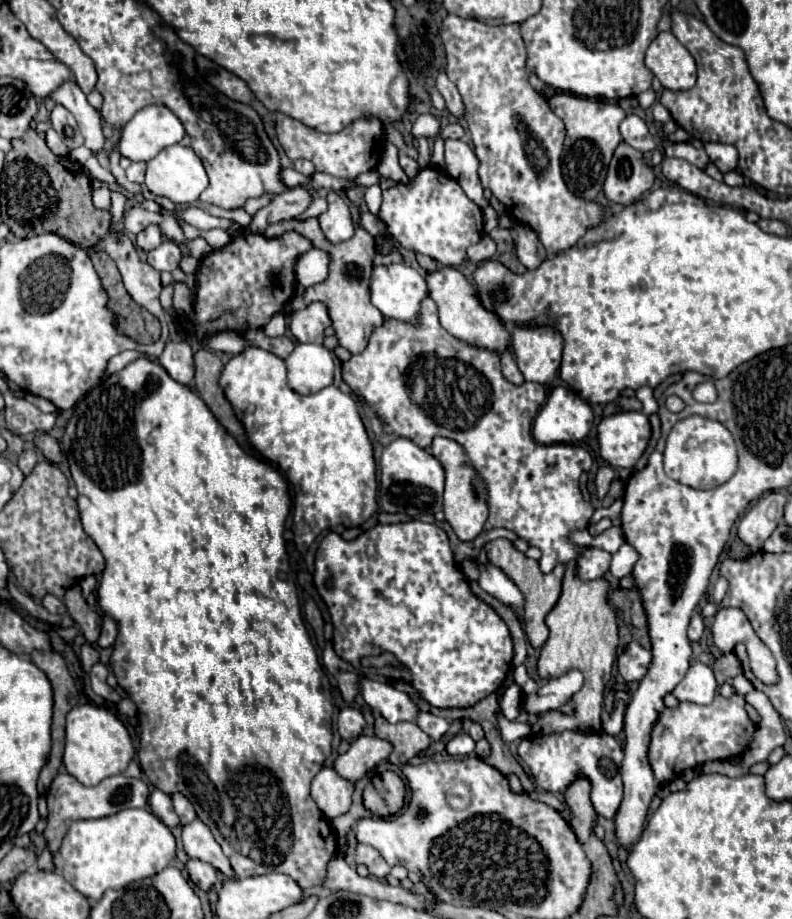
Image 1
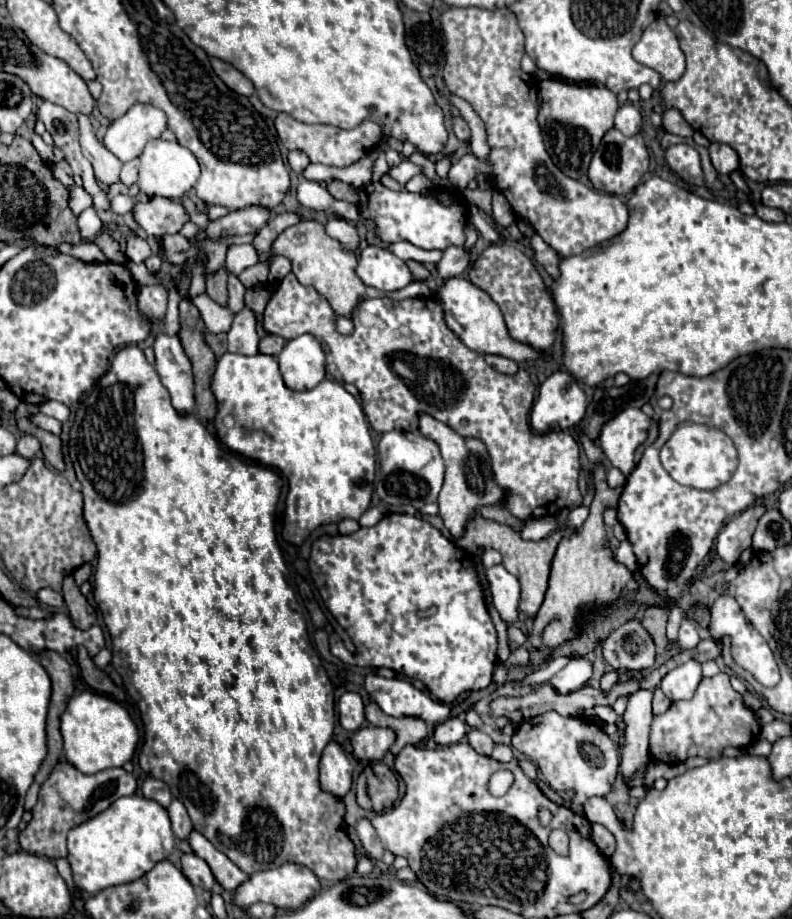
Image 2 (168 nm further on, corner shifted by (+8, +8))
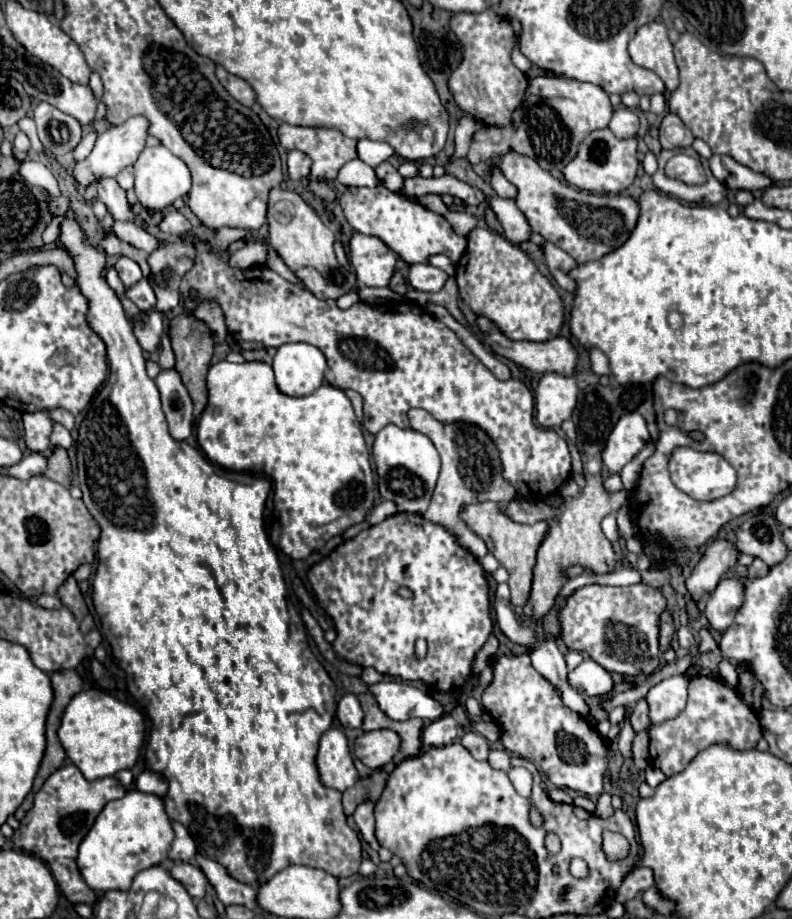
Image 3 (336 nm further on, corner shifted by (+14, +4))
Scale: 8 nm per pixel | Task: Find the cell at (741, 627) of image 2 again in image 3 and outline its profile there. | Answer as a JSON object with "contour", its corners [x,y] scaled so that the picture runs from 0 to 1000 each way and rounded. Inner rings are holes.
{"contour":[[[912,629],[904,642],[894,649],[891,672],[896,681],[907,688],[914,688],[939,655],[939,633],[934,629]]]}

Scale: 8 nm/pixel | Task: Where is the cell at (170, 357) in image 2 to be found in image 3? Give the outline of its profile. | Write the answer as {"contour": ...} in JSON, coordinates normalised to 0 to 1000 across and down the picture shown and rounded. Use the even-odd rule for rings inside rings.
{"contour":[[[210,403],[197,411],[197,420],[205,435],[205,448],[212,459],[215,474],[225,481],[242,474],[242,435],[232,422],[225,405]]]}

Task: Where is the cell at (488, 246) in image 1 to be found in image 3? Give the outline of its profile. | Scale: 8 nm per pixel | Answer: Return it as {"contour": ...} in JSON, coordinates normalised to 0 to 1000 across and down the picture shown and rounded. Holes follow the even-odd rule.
{"contour":[[[543,287],[518,289],[515,309],[528,318],[553,318],[563,305],[566,305],[566,298],[551,289],[543,289]]]}

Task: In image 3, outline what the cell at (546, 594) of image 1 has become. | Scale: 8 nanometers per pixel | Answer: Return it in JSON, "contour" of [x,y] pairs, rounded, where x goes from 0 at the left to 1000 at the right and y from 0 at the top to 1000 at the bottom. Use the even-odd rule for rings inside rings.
{"contour":[[[604,546],[604,548],[591,548],[581,555],[581,564],[604,581],[611,583],[611,590],[616,592],[619,603],[641,620],[644,631],[644,646],[646,646],[646,657],[649,659],[662,659],[667,649],[669,649],[669,638],[672,638],[672,618],[677,612],[677,596],[682,594],[684,585],[692,579],[689,568],[677,568],[677,570],[654,570],[644,561],[636,559],[634,548],[626,546]]]}

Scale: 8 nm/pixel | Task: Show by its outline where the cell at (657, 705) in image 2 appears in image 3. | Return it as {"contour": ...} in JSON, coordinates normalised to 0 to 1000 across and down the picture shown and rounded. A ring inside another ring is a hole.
{"contour":[[[808,762],[808,764],[798,770],[795,788],[798,788],[798,792],[801,792],[803,799],[818,792],[818,766],[816,766],[816,762]]]}

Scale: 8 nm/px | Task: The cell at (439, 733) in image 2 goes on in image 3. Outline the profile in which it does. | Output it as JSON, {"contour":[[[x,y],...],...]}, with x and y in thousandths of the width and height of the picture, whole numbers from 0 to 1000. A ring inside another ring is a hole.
{"contour":[[[558,779],[543,786],[533,797],[533,810],[538,812],[563,812],[576,805],[576,783],[571,779]]]}

